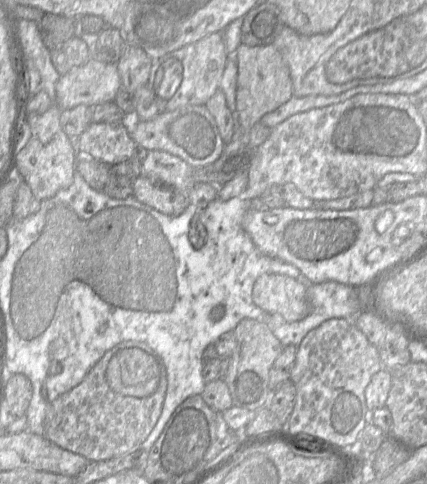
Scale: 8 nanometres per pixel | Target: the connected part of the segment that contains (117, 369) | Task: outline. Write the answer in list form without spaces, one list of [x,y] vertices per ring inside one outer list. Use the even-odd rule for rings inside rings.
[[[121,342],[108,350],[77,386],[48,405],[44,436],[90,462],[134,452],[156,425],[166,390],[166,368],[160,356],[143,342]]]

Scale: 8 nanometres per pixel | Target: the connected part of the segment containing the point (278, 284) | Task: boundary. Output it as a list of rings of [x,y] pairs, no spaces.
[[[264,273],[256,279],[252,299],[262,310],[280,314],[288,322],[305,318],[311,310],[307,283],[277,273]]]

